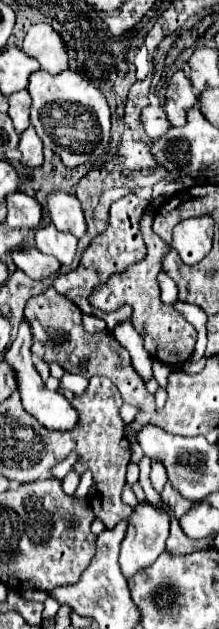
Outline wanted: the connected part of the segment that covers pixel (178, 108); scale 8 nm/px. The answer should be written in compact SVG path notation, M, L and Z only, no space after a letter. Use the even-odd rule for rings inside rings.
M175 71L165 87L165 103L163 109L173 127L181 127L185 123L185 113L197 105L197 95L191 91L191 83L183 71Z

